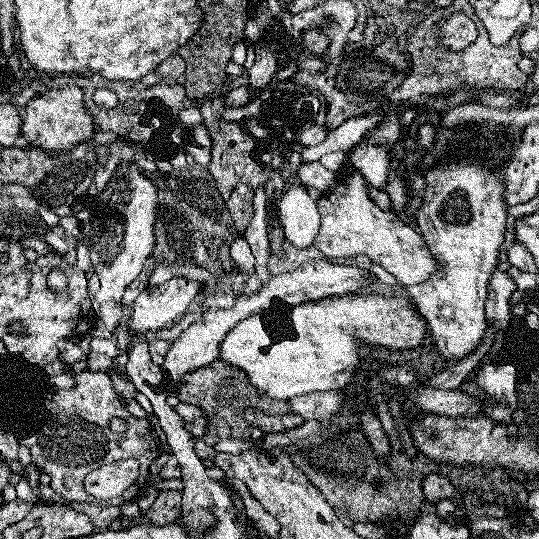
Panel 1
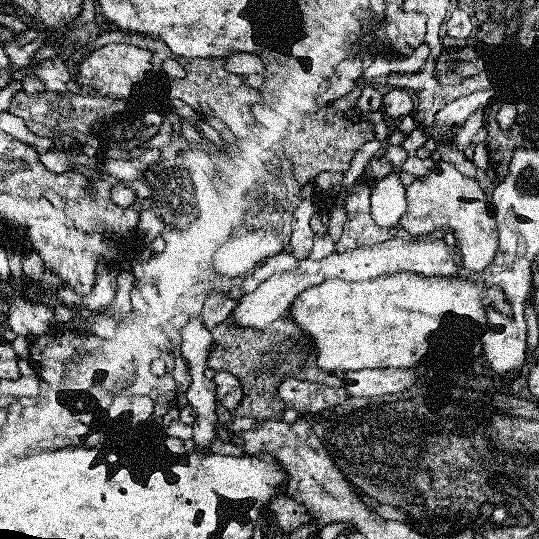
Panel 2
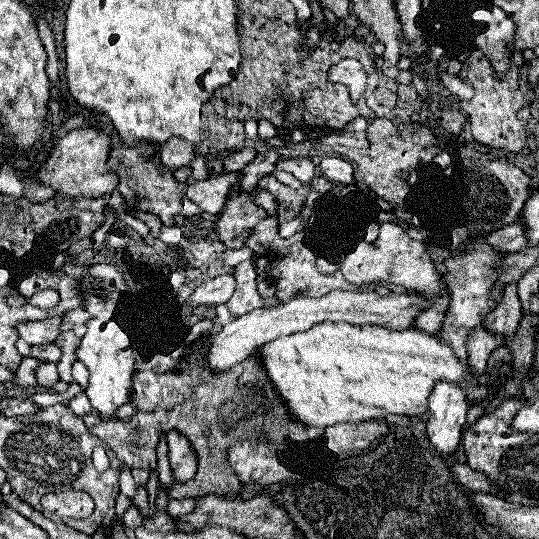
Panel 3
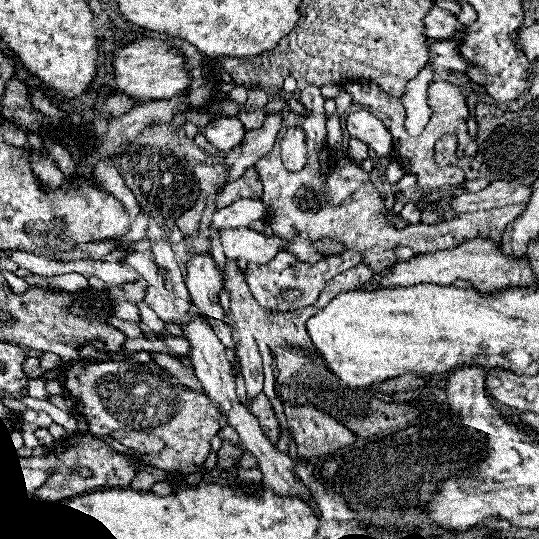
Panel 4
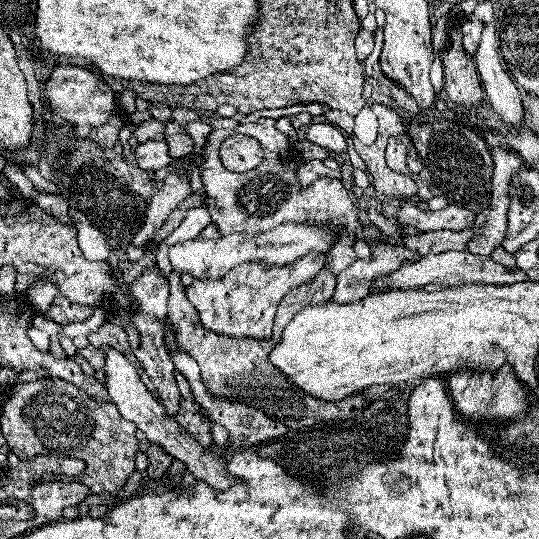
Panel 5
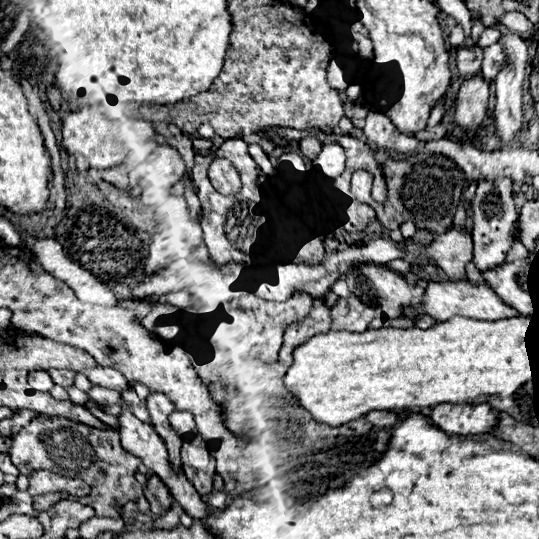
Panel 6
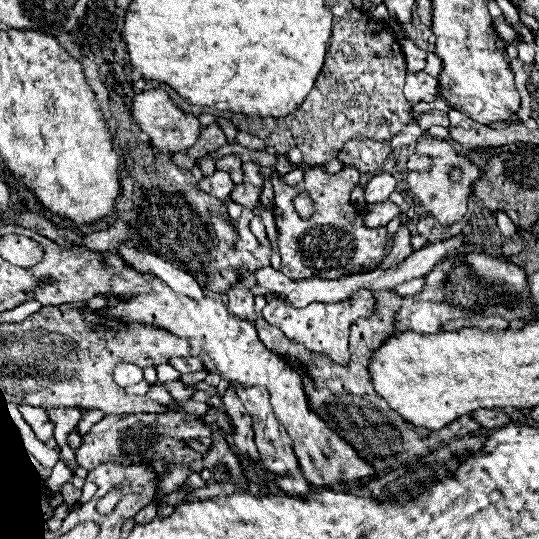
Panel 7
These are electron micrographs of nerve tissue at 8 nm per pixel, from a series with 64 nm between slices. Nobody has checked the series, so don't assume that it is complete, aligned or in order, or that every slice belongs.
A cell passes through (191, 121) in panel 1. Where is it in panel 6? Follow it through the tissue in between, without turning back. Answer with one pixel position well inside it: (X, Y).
(145, 133)

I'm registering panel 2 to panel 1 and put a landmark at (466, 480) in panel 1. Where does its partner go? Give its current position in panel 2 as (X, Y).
(531, 477)

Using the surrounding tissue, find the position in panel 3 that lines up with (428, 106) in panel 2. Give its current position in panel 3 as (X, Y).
(368, 171)

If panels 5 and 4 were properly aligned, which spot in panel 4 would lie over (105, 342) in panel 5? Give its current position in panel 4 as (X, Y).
(201, 334)

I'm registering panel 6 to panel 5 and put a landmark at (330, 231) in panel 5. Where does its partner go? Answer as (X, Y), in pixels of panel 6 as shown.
(315, 277)

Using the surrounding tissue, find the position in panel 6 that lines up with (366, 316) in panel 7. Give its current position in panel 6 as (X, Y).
(298, 317)

